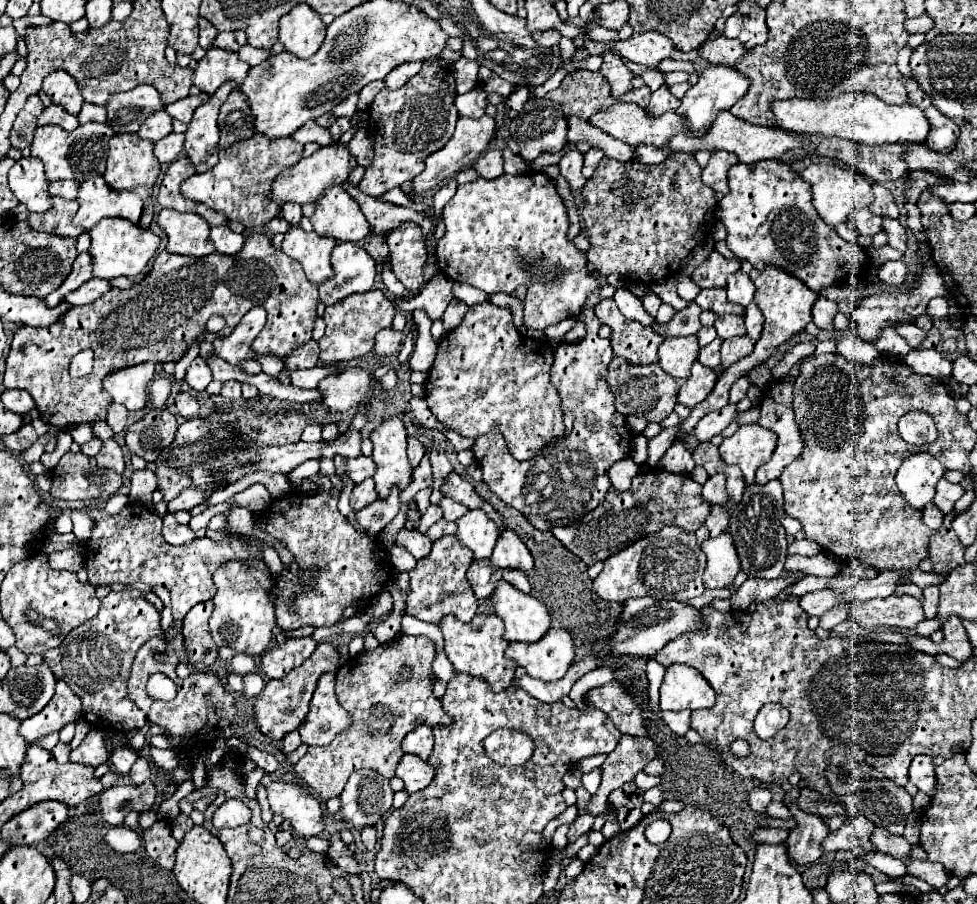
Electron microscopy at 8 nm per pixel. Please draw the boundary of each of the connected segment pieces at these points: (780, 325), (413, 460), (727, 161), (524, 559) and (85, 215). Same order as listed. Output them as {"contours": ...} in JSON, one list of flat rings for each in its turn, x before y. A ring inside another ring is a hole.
{"contours":[[[766,267,764,273,758,273,758,271,754,269,754,271,750,273,750,277,752,277,752,283,756,285,754,301,758,303,758,307,760,307,760,311,762,311,762,315,764,315,764,329,762,329,762,335,760,335,760,339,758,339,754,351,752,351,748,357,744,357,744,359,740,359,738,363,730,365,730,367,718,377,718,383,716,383,716,387,712,389,710,397,706,397,706,401,702,401,702,405,696,405,696,407,692,409,690,419,680,427,680,431,686,431,686,429,690,429,690,427,696,427,698,421,700,421,704,415,708,415,710,411,716,411,716,409,722,409,724,405,728,405,728,391,730,391,732,383,734,383,736,379,740,379,742,375,748,375,754,367,766,363,766,361,776,353,776,349,778,349,784,341,788,341,790,337,802,333,804,327,812,321,812,305,814,305,814,301,818,299,818,295,816,295,812,289,808,289,802,281,798,281,796,277,788,275,786,271,780,271,780,269,774,269,774,267]],[[408,437,408,461,410,461,410,465,418,467,422,455,424,455,422,443,418,439,414,439,414,437]],[[716,151,710,157,710,163,702,169,702,181,720,193,730,193,728,189,728,171,732,165,740,163,738,157,730,151]],[[508,529,498,537,490,563,500,569,518,569,526,575,534,567,534,561,530,557,530,551,526,549,526,545,522,545,520,537,516,533,510,533]],[[98,175,84,181,78,193,80,209,74,217,74,225,92,229,104,217,120,217,138,225,142,215,142,199,130,191,114,191]]]}

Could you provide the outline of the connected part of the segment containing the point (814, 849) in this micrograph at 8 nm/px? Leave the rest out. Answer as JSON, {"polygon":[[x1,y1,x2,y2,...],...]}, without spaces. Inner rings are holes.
{"polygon":[[804,811,792,815,798,821,798,827,790,831,788,837,788,855,798,863,814,863,822,855,822,841,830,833,828,825,818,817]]}

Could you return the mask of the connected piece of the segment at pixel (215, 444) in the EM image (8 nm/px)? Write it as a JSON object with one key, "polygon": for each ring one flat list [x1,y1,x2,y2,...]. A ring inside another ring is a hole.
{"polygon":[[264,405,240,407,228,413,212,413,204,419,184,421,178,431,174,445,162,451,162,457,156,461,158,489,164,495,164,501,176,499,184,487,198,487,202,491,218,491,226,487,222,483,224,473,230,469,242,467,250,459,250,451,256,447,268,445,288,445,298,443,306,425,324,425,320,421,308,419,302,411,292,409,268,409]]}

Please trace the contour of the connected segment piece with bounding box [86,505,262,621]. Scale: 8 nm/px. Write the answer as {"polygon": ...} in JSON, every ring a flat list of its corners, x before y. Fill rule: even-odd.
{"polygon":[[126,505,122,513,108,515,102,509,86,509,96,519,96,527,92,539,86,541,86,567,88,567,88,581,98,585,112,585,112,583,156,583,170,591,172,595,172,613,174,621,182,621,182,617,196,605,206,599,212,599,216,587,212,583,212,573,218,565,230,559,250,559,262,557,260,547,240,541,238,537,212,541,192,539,188,545,168,545,162,537,162,519,146,507,140,505]]}

